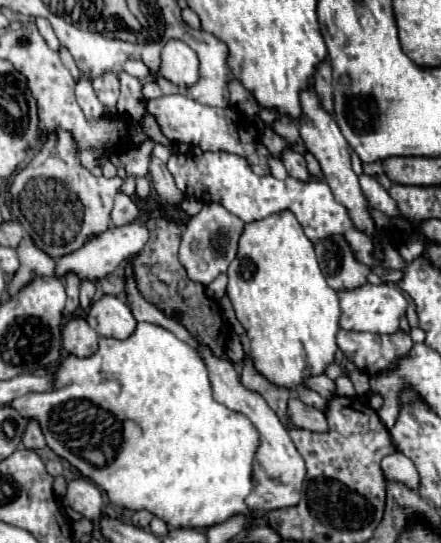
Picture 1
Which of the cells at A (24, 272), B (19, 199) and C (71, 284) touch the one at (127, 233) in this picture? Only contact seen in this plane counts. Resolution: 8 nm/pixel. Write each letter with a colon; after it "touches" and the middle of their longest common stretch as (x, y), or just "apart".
A: touches (55, 267)
B: touches (84, 244)
C: touches (74, 272)

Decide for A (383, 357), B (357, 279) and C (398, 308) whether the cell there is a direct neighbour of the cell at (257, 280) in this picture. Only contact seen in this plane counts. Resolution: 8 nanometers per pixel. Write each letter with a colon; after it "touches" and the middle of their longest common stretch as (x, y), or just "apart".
A: touches (335, 339)
B: touches (320, 269)
C: touches (340, 309)

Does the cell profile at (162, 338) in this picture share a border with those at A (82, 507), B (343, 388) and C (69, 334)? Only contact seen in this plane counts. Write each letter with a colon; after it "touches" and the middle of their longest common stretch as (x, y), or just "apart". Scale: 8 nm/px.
A: touches (94, 484)
B: apart
C: touches (85, 356)

